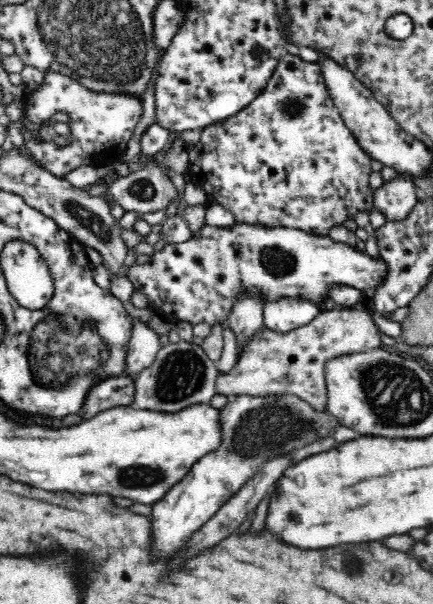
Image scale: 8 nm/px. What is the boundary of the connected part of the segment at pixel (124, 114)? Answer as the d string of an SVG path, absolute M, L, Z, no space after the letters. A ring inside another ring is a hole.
M46 72L40 88L29 92L27 101L22 101L21 106L22 111L26 106L27 114L20 130L24 138L22 149L37 162L37 166L61 179L80 166L110 164L118 159L142 118L142 102L138 101L138 97L126 96L126 93L91 92L80 82L58 72ZM56 112L66 112L70 117L70 142L65 146L48 142L50 135L43 131L44 120Z

